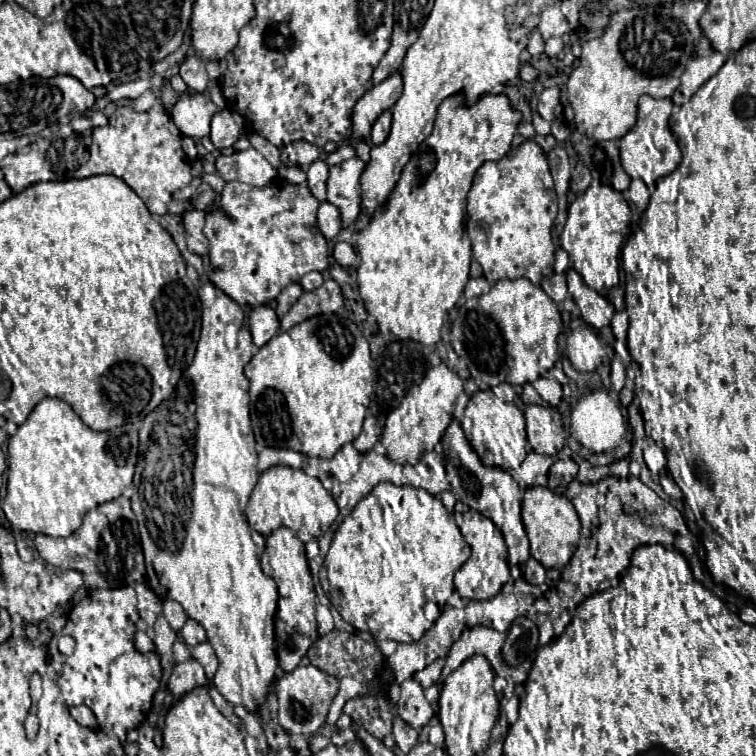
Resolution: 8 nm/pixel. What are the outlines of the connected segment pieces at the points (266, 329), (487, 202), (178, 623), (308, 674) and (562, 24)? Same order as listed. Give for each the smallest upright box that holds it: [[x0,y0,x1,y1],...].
[[246,305,278,347],[466,141,558,285],[162,599,186,629],[274,665,338,735],[538,3,568,39]]

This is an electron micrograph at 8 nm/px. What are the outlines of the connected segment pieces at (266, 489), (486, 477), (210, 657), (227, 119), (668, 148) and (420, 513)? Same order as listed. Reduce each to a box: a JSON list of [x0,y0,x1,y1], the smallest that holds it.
[[244,465,338,543],[442,419,530,565],[190,641,218,679],[210,108,245,149],[620,95,680,187],[318,481,470,643]]

